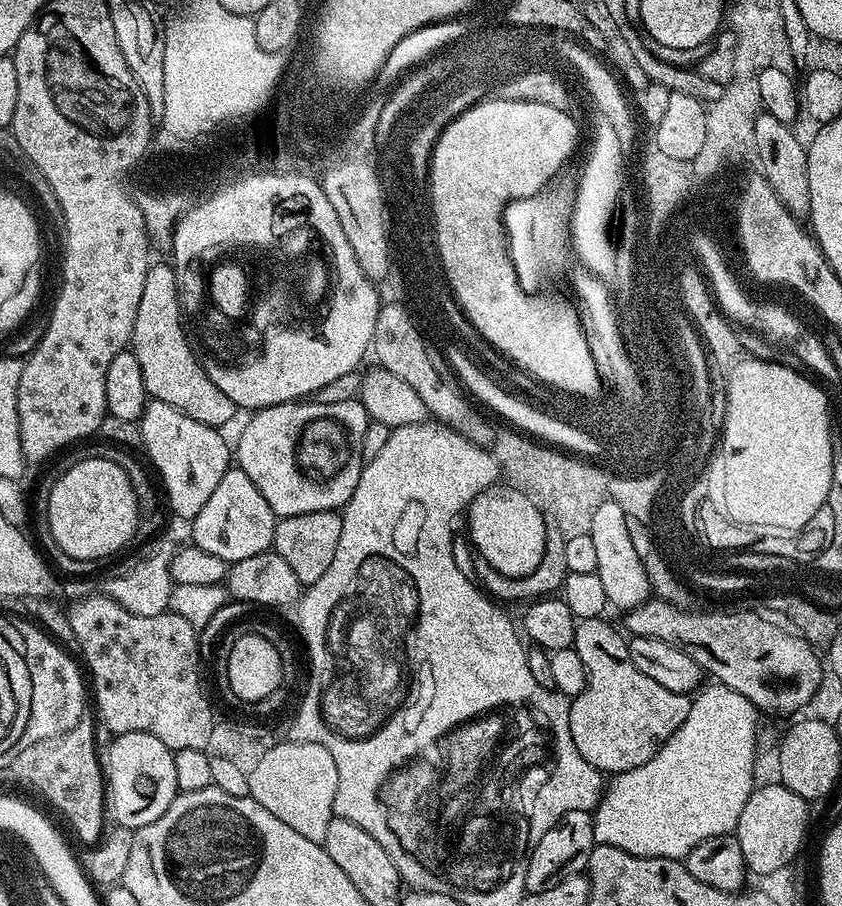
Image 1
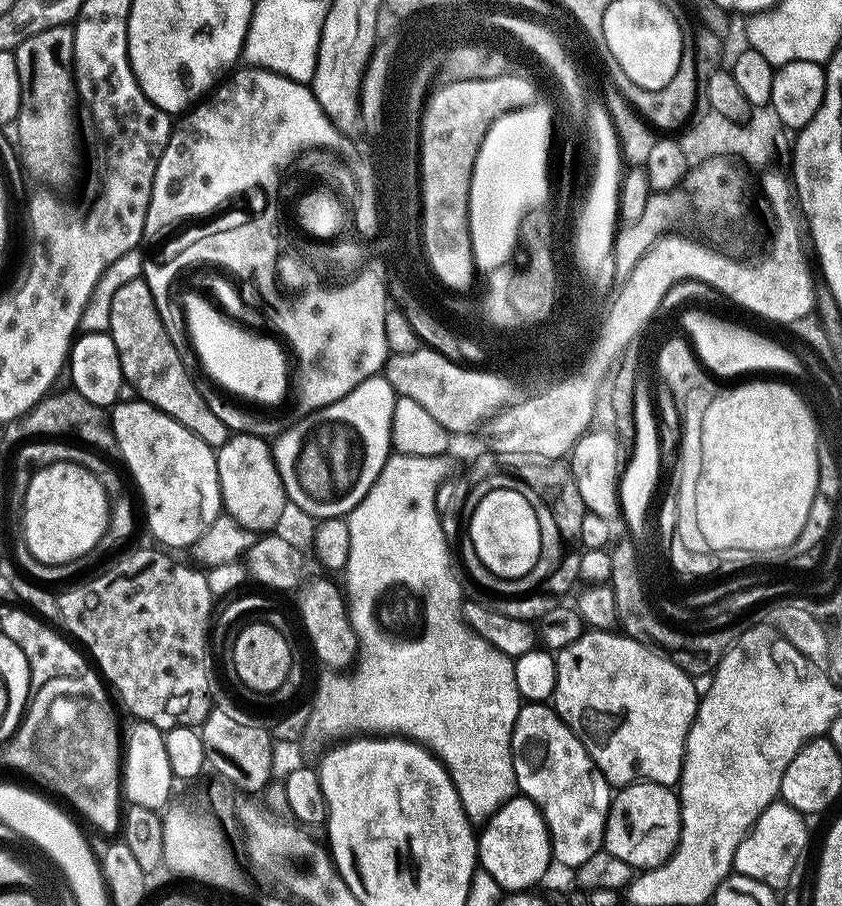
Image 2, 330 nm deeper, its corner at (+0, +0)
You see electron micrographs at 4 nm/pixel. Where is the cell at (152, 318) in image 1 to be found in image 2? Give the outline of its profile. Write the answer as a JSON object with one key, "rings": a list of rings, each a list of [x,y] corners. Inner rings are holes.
{"rings":[[[139,278],[121,286],[114,293],[110,305],[110,322],[107,333],[114,346],[118,346],[118,362],[122,362],[122,374],[127,387],[133,388],[139,399],[153,404],[162,414],[174,418],[190,434],[198,434],[206,446],[218,450],[230,435],[226,422],[206,406],[206,398],[198,394],[198,386],[193,373],[188,373],[176,344],[172,341],[169,325],[162,315],[162,309],[154,302],[147,279]]]}

